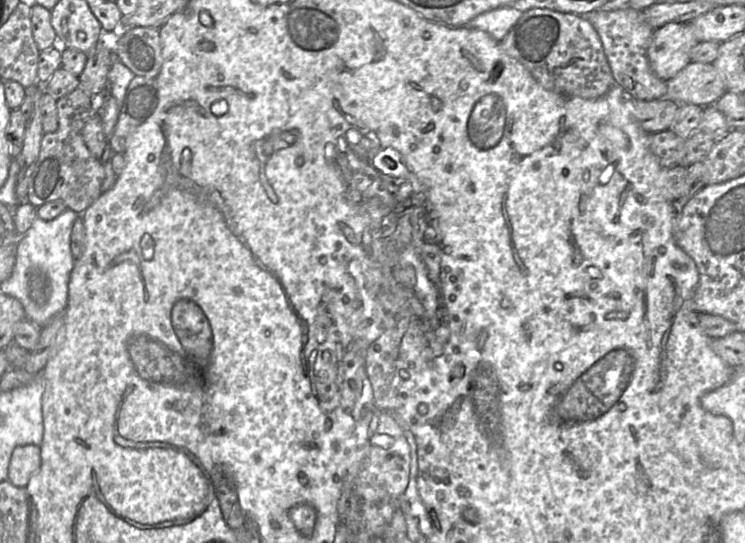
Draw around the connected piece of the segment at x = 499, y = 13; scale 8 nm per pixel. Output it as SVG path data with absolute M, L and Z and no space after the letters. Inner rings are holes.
M516 1L513 6L504 6L486 11L463 26L483 30L495 40L501 41L524 13L517 9L517 6Z

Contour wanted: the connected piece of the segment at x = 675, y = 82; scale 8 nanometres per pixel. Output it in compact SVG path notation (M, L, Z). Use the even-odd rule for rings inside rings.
M690 62L667 81L665 98L679 104L713 105L727 88L712 63Z

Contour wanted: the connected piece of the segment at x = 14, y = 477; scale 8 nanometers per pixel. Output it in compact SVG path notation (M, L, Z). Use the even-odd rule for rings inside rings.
M32 444L17 446L11 454L7 480L14 486L25 488L40 464L40 446Z

